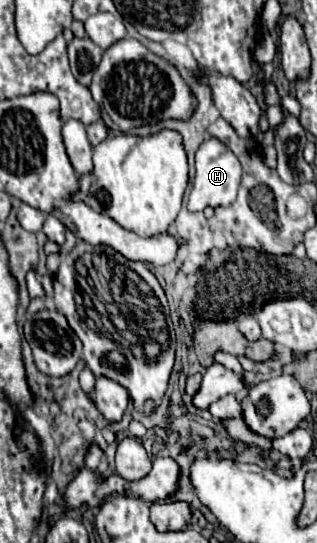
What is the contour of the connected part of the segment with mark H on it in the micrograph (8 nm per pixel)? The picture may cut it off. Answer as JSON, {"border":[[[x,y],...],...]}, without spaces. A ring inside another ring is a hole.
{"border":[[[215,137],[205,139],[195,155],[195,167],[197,167],[197,173],[193,179],[193,189],[191,189],[189,199],[187,199],[187,209],[191,213],[203,211],[205,207],[231,205],[235,201],[237,189],[241,183],[241,163],[233,155],[233,151],[227,149],[227,145],[223,145]]]}

